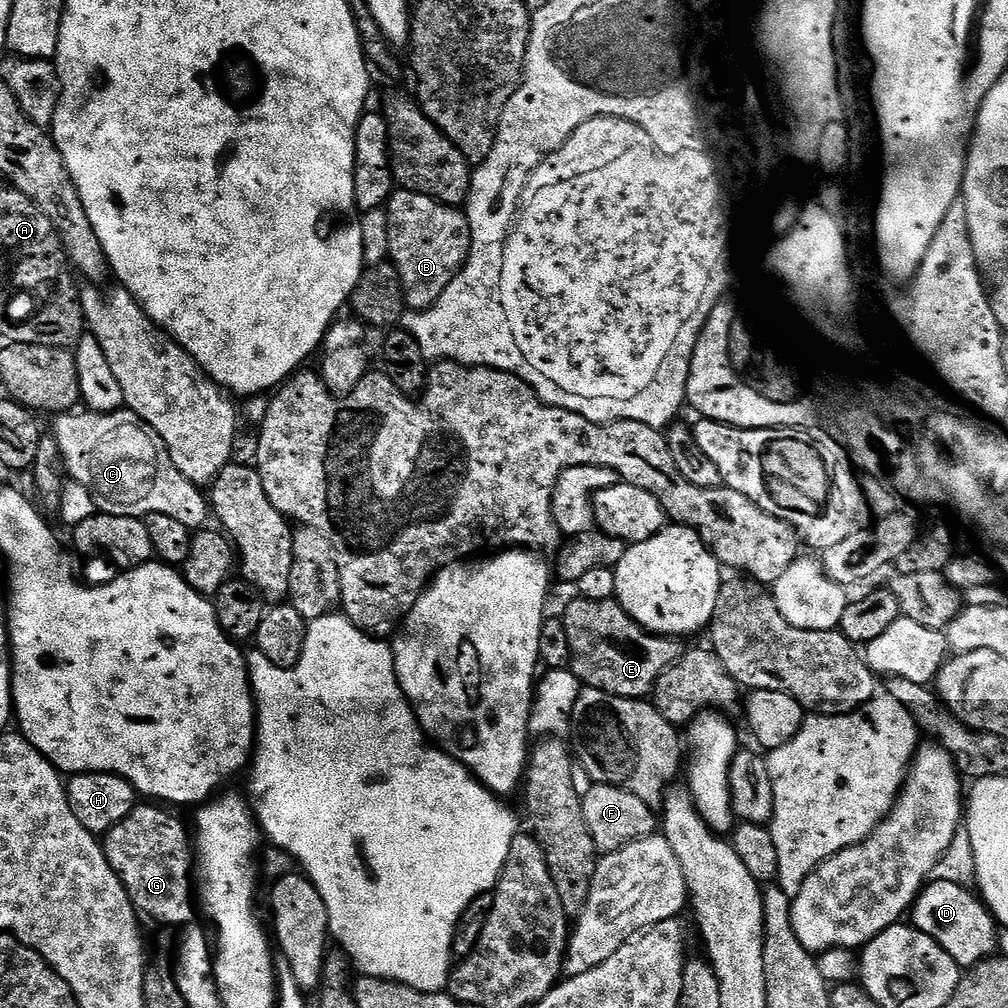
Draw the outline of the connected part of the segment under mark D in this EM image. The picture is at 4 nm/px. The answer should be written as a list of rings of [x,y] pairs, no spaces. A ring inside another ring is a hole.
[[[933,879],[920,893],[910,913],[911,923],[925,932],[961,969],[971,970],[997,951],[998,925],[979,895],[968,893],[962,884],[949,880]]]

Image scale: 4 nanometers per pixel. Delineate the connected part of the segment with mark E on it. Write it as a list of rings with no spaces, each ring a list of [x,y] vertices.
[[[573,598],[565,606],[562,619],[570,637],[570,671],[584,688],[631,700],[648,698],[653,695],[661,674],[682,657],[679,639],[645,632],[615,599],[594,602]]]

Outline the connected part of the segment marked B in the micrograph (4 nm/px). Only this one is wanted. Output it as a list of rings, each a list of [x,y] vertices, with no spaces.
[[[393,191],[386,205],[388,216],[388,256],[395,266],[404,291],[404,303],[412,310],[425,310],[446,290],[468,258],[471,235],[467,218],[459,207],[439,204],[422,194]]]

